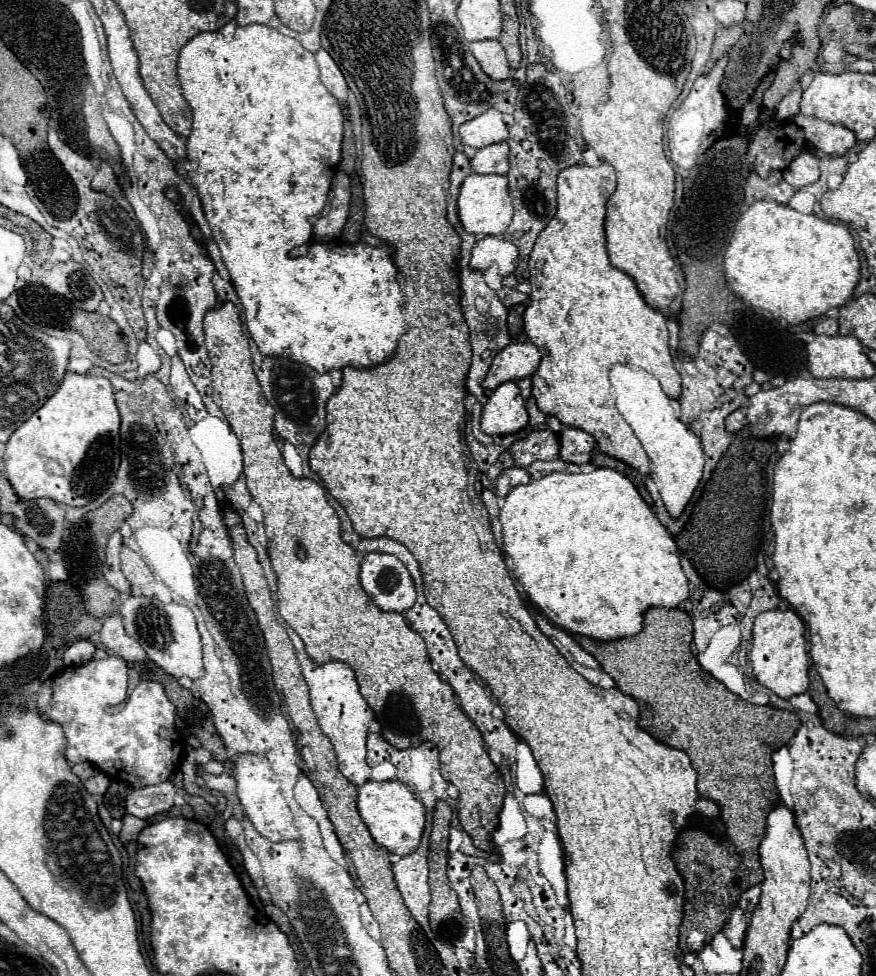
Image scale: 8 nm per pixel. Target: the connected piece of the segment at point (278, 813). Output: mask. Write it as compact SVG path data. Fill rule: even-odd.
M238 755L234 759L236 769L234 777L238 781L238 799L244 815L254 823L256 831L264 835L270 841L286 841L286 839L298 839L298 831L292 823L292 813L284 801L284 795L280 793L280 783L278 777L272 773L272 767L264 755Z

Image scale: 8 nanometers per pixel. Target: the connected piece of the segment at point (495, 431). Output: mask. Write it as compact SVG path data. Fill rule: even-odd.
M506 381L492 391L484 409L480 429L486 435L510 435L528 423L524 399L514 381Z

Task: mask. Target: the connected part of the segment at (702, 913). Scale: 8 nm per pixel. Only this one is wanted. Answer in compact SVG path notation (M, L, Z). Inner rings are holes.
M652 607L644 613L644 627L638 635L622 637L614 641L596 641L584 635L572 635L572 639L588 651L602 669L616 681L616 687L632 695L636 701L642 701L644 711L652 717L650 721L642 721L644 729L650 731L658 741L682 749L692 759L692 767L698 773L698 795L702 799L710 799L720 809L720 821L726 827L726 835L720 837L712 831L710 819L692 817L692 825L684 827L676 839L672 849L672 861L684 879L684 919L680 927L680 947L688 951L686 937L692 929L702 929L706 941L710 941L718 931L722 931L724 923L732 915L732 909L738 905L740 895L750 887L762 881L762 869L758 859L758 843L766 833L766 817L772 807L780 801L778 789L774 785L772 773L772 751L788 745L800 727L800 719L796 713L782 711L770 705L752 705L732 691L728 691L718 679L714 679L708 671L704 671L696 657L690 653L692 639L692 619L682 609L664 609ZM664 729L670 729L670 735L664 735Z

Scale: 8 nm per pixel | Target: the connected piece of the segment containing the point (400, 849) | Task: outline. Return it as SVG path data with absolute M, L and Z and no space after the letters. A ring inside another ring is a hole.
M368 781L360 785L358 811L372 839L380 847L386 847L394 855L410 855L418 849L424 823L426 823L426 811L424 811L424 805L416 799L416 795L402 781L384 781L384 783Z

